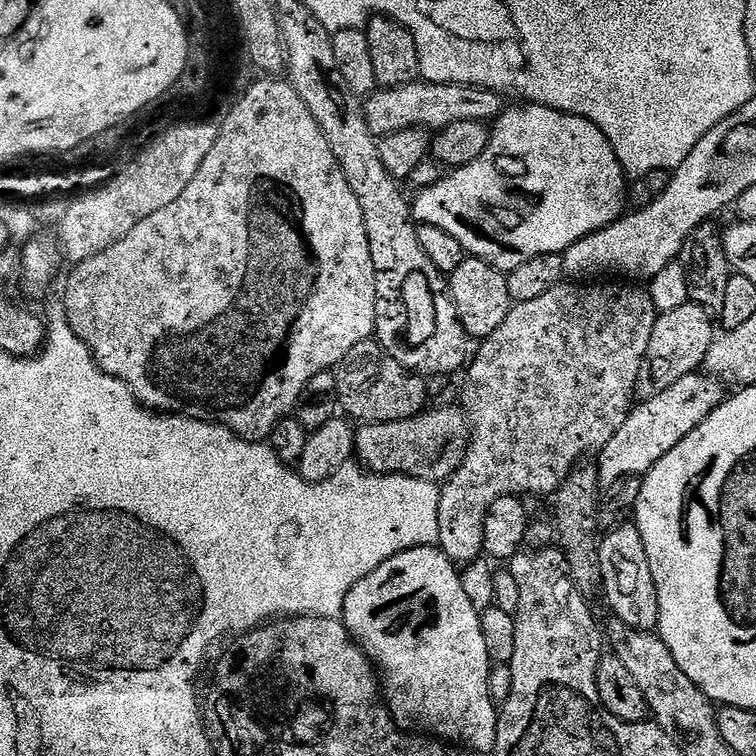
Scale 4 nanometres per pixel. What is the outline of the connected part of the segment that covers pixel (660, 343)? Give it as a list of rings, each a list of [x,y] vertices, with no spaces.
[[[689,302],[657,317],[646,361],[646,372],[647,375],[650,374],[653,391],[669,389],[675,382],[704,368],[704,360],[708,357],[714,339],[712,316],[713,313],[709,309]]]

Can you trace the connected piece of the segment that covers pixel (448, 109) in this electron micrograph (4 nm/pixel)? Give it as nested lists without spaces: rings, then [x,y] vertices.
[[[417,82],[401,88],[377,90],[363,101],[362,107],[370,130],[379,138],[411,128],[439,130],[448,128],[454,122],[492,122],[505,111],[506,100],[500,93],[485,88]]]

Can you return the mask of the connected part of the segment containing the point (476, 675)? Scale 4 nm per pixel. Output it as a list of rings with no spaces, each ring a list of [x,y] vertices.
[[[439,547],[411,548],[386,562],[382,562],[382,566],[378,566],[378,570],[374,570],[366,578],[362,578],[362,582],[358,582],[354,586],[354,590],[350,590],[350,594],[344,603],[342,623],[348,629],[352,639],[360,645],[365,656],[378,669],[379,675],[382,677],[382,695],[386,701],[388,711],[392,713],[397,728],[403,728],[408,734],[427,734],[429,737],[451,742],[464,750],[473,748],[476,752],[492,753],[495,746],[498,715],[498,704],[493,700],[494,665],[491,658],[486,654],[486,642],[482,638],[480,613],[476,611],[476,608],[470,602],[470,598],[466,598],[464,581],[457,565],[447,554],[441,552]]]

